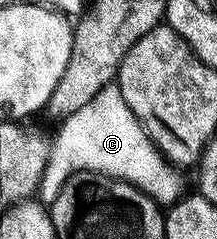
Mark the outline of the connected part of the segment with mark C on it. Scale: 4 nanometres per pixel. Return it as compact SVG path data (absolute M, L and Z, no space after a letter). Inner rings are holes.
M119 86L102 88L94 101L82 105L78 113L67 116L61 123L64 124L51 142L52 152L38 188L39 202L52 204L62 185L66 185L76 171L97 171L111 179L133 183L161 205L171 205L185 194L184 179L180 176L183 174L150 141L138 117L134 117L130 105L126 105Z

